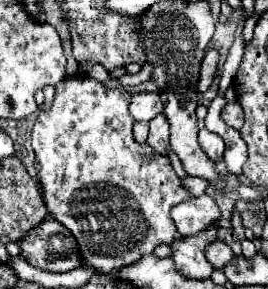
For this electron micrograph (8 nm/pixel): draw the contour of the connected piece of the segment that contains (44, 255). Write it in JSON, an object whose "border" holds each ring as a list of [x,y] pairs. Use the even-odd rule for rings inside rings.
{"border":[[[46,218],[22,238],[20,256],[28,264],[48,272],[68,272],[82,266],[74,236],[70,236],[70,230],[62,228],[54,218]]]}

